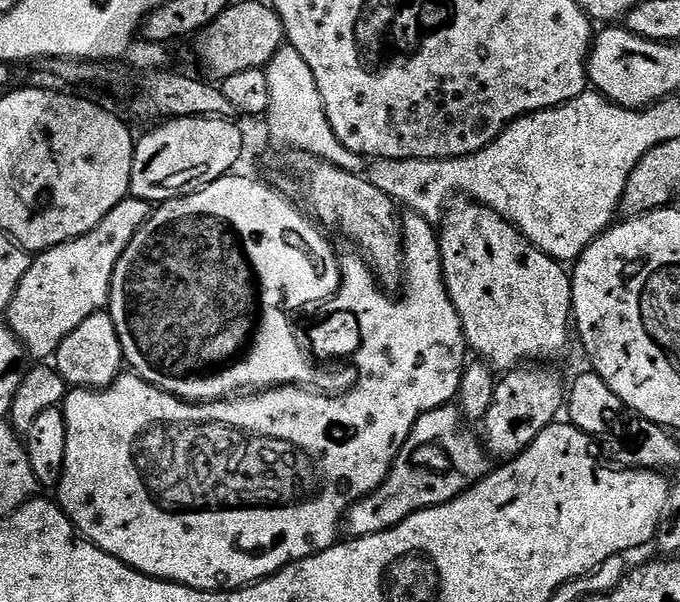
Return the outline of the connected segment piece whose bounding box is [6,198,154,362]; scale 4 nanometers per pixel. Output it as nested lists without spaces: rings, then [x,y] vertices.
[[[126,198],[102,218],[102,222],[94,230],[74,238],[70,242],[62,242],[58,246],[48,248],[46,251],[39,253],[29,263],[26,274],[22,282],[18,282],[16,297],[10,302],[6,313],[6,323],[11,328],[12,333],[20,340],[21,346],[29,357],[37,356],[37,361],[44,362],[47,358],[55,357],[58,346],[86,318],[90,318],[95,312],[105,311],[109,307],[110,297],[112,294],[112,275],[116,269],[116,264],[122,258],[126,246],[136,237],[136,232],[141,226],[152,217],[154,211],[153,205],[147,200],[137,200],[135,198]]]

